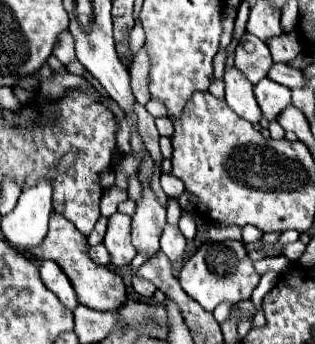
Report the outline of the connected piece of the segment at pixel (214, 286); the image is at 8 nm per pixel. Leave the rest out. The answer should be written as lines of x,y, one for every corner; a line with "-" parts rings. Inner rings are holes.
218,241
200,245
198,251
184,261
178,281
182,289
206,311
214,311
216,305
222,301
230,301
232,305
236,305
238,301
250,299
254,287
260,281
260,275
254,273
252,259
248,257
240,241

